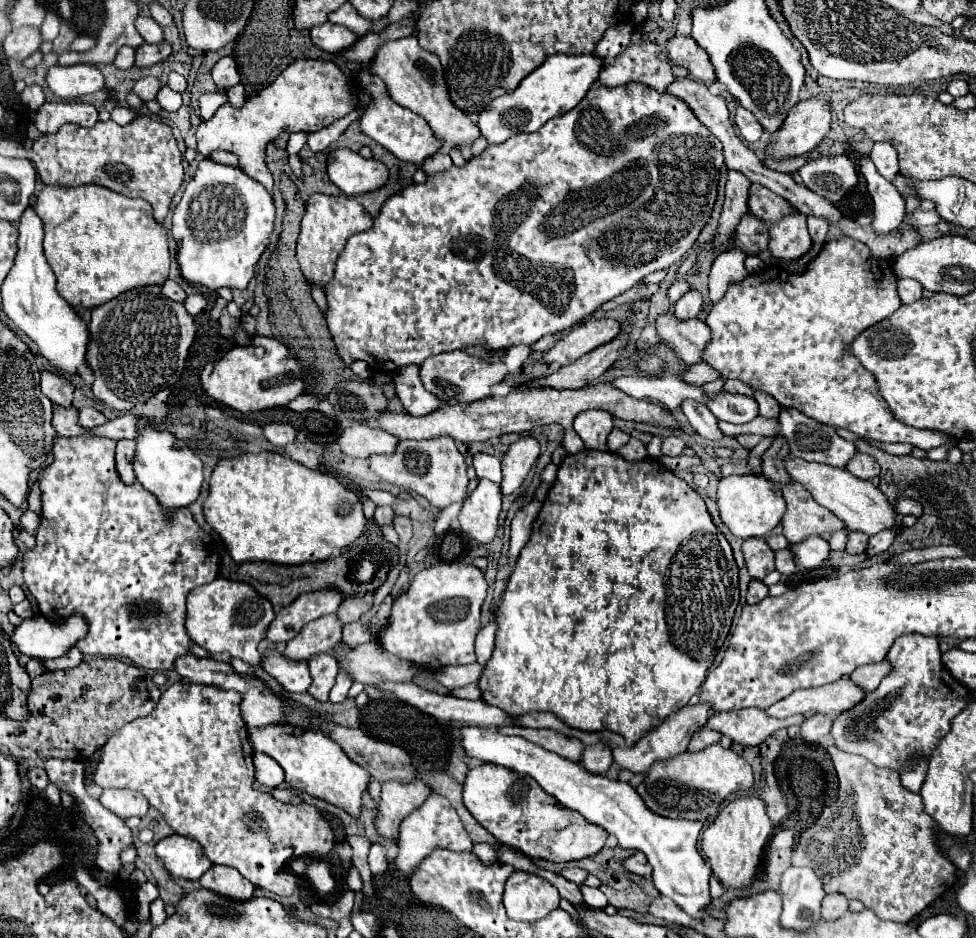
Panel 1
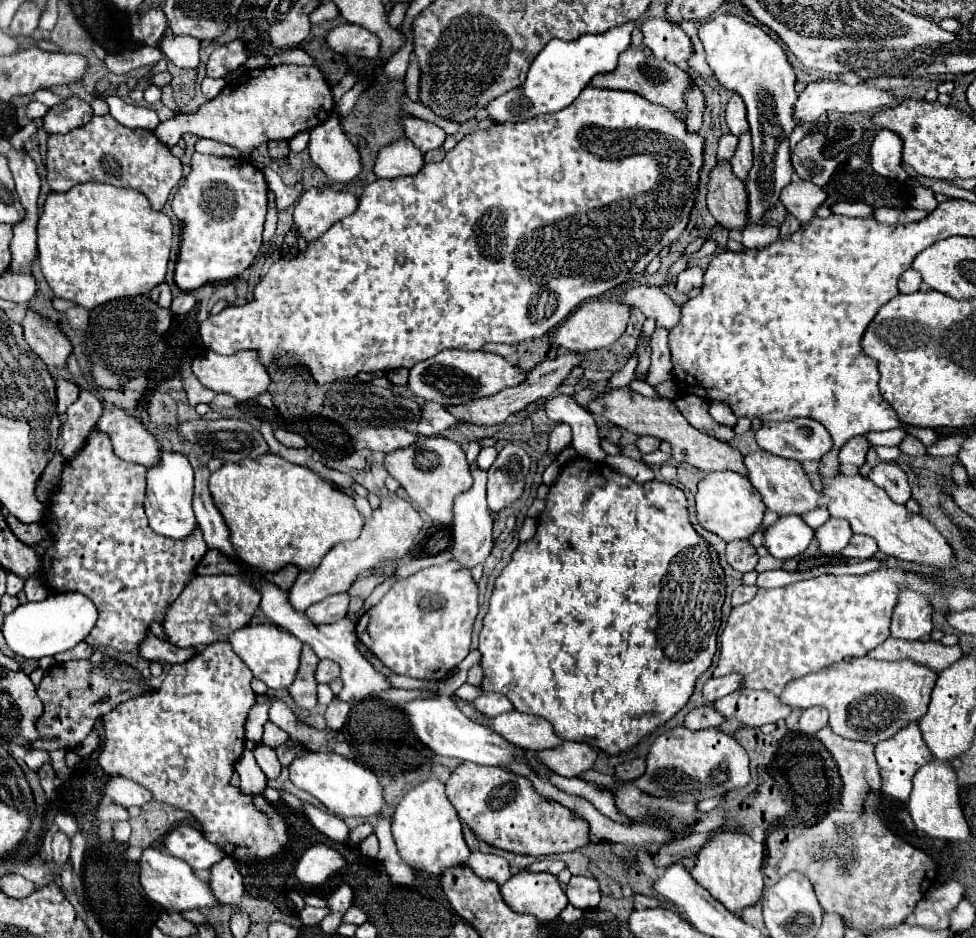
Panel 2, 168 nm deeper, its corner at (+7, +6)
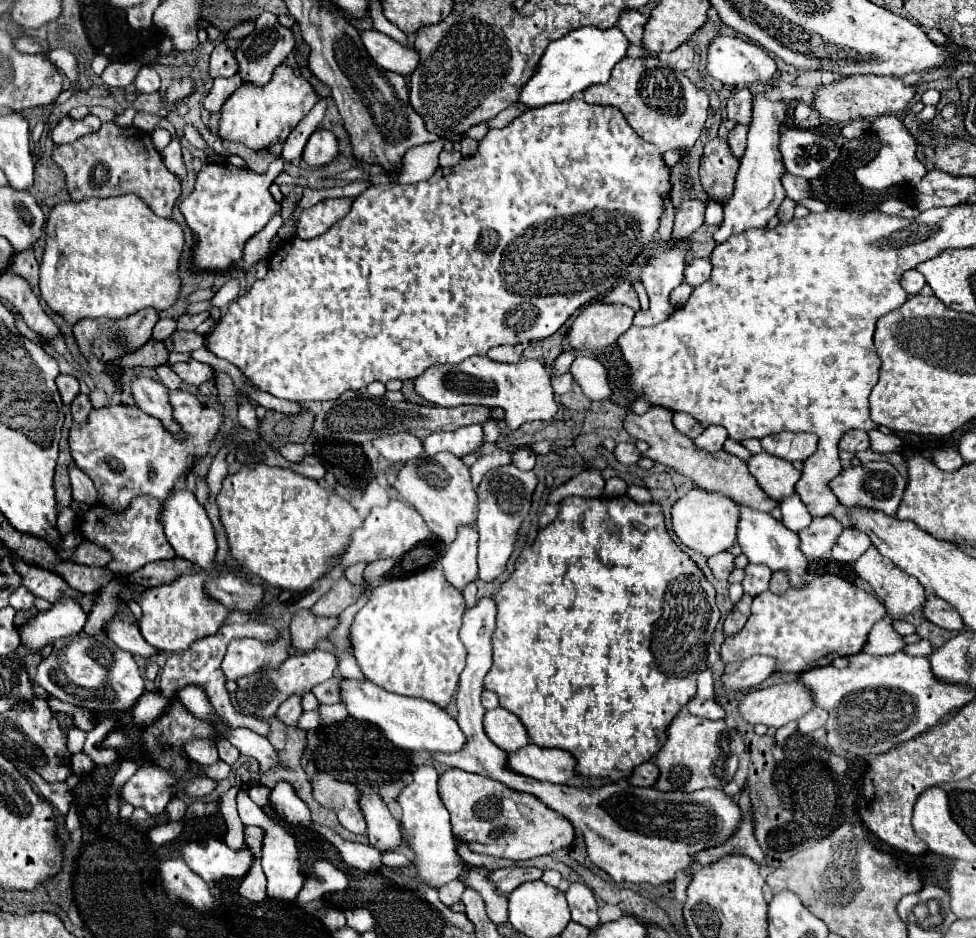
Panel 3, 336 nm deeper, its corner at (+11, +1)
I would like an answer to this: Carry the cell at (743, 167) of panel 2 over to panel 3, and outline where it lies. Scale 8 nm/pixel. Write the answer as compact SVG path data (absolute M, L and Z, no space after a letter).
M735 125L735 129L729 133L727 143L729 143L731 153L737 159L741 159L743 153L745 153L745 145L747 145L747 127L745 125Z

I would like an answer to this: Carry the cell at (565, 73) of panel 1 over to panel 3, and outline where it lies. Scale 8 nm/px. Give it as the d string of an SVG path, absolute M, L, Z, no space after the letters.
M581 27L577 31L567 33L565 37L549 43L533 77L521 89L519 103L525 103L525 107L529 109L543 107L549 103L563 103L591 85L609 81L613 67L625 57L627 47L629 41L625 39L619 27L611 27L605 31L595 27Z

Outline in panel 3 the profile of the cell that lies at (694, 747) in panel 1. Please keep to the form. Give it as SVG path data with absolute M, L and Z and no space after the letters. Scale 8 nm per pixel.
M695 697L695 699L691 699L691 701L687 703L687 711L689 711L691 715L703 717L703 719L713 719L713 721L725 717L723 707L721 707L715 699L699 699L699 697Z

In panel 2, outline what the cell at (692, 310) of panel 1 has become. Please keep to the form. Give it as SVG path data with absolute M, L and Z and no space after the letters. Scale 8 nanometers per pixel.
M689 266L677 276L677 290L681 294L689 294L693 288L699 288L703 284L705 270L699 266Z

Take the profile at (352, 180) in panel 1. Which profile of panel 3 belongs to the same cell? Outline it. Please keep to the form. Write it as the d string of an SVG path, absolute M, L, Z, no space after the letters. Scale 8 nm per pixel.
M315 129L309 137L305 149L303 149L303 161L311 167L321 167L337 159L339 145L333 131L327 129Z

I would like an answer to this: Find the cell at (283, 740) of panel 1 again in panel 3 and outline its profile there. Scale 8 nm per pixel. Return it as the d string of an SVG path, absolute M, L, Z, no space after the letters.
M361 793L359 807L365 815L367 835L373 847L377 847L379 851L387 851L403 843L399 823L393 819L379 793Z

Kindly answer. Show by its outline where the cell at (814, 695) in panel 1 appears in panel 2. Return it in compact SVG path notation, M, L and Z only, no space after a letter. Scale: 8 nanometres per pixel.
M863 656L847 662L843 660L803 678L791 680L783 688L781 700L797 708L825 706L831 714L831 728L835 734L875 746L897 734L901 728L923 718L935 680L937 674L931 668L909 658L887 662Z

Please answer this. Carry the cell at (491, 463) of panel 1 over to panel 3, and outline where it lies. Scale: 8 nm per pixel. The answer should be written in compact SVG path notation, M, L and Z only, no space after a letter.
M520 449L513 453L512 463L523 471L530 471L535 467L535 459L537 455L534 452Z

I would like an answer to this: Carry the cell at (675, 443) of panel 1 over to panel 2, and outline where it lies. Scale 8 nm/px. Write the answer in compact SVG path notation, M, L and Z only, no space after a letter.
M641 436L641 438L635 442L635 446L639 448L641 454L649 454L649 452L657 450L659 444L661 444L661 440L657 440L657 438L649 438L649 436Z

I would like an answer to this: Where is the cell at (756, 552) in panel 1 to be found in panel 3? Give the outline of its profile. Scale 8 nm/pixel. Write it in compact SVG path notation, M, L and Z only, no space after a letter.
M725 551L709 557L709 567L717 579L727 579L729 573L735 569L735 555Z

